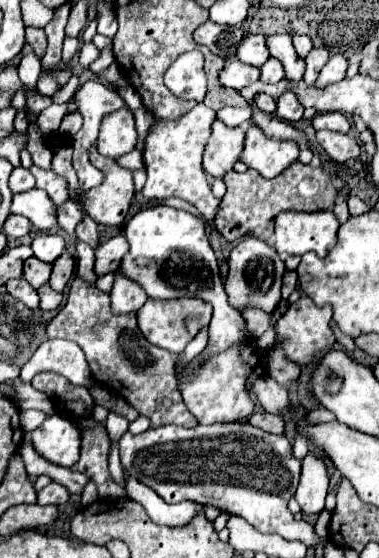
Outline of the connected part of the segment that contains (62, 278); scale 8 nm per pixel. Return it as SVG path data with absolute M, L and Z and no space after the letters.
M64 252L64 254L52 264L52 276L50 276L50 282L48 282L48 284L50 284L54 290L62 292L62 290L66 288L68 280L72 278L72 274L74 274L74 258L72 258L68 252Z

